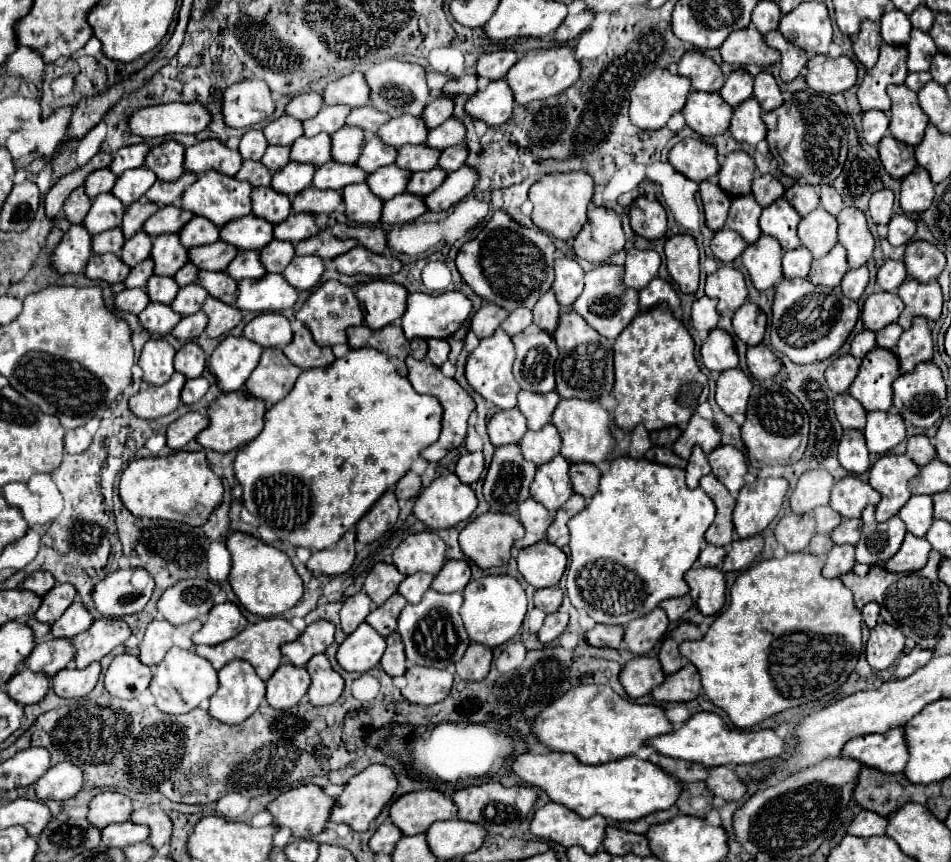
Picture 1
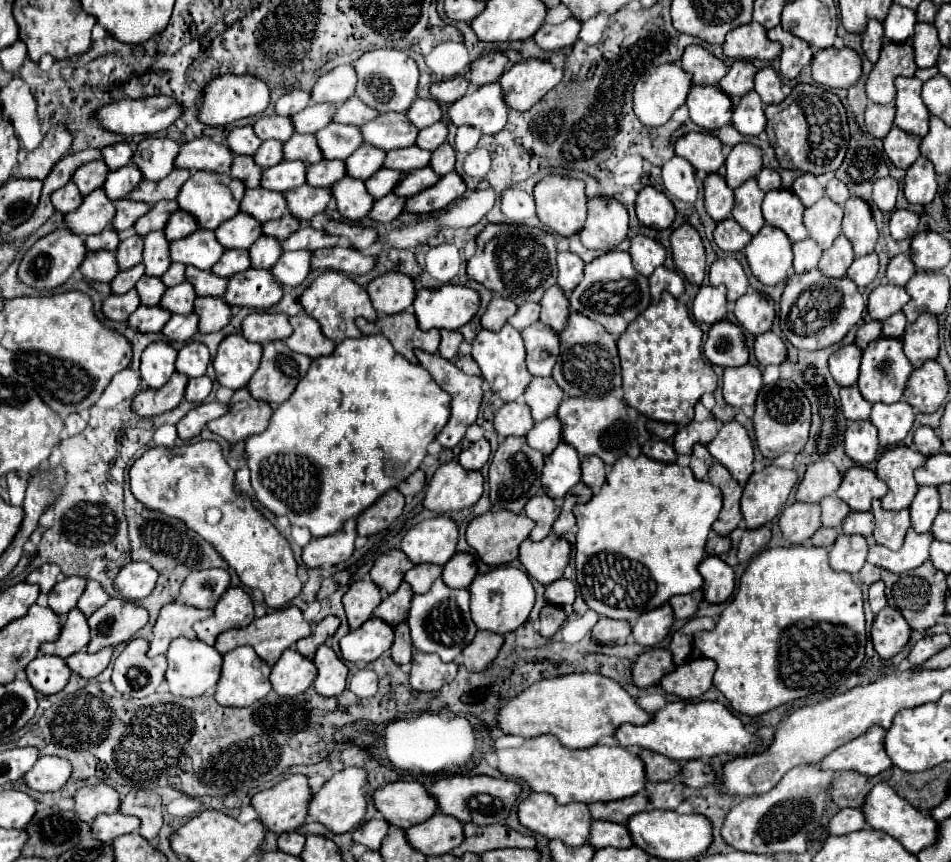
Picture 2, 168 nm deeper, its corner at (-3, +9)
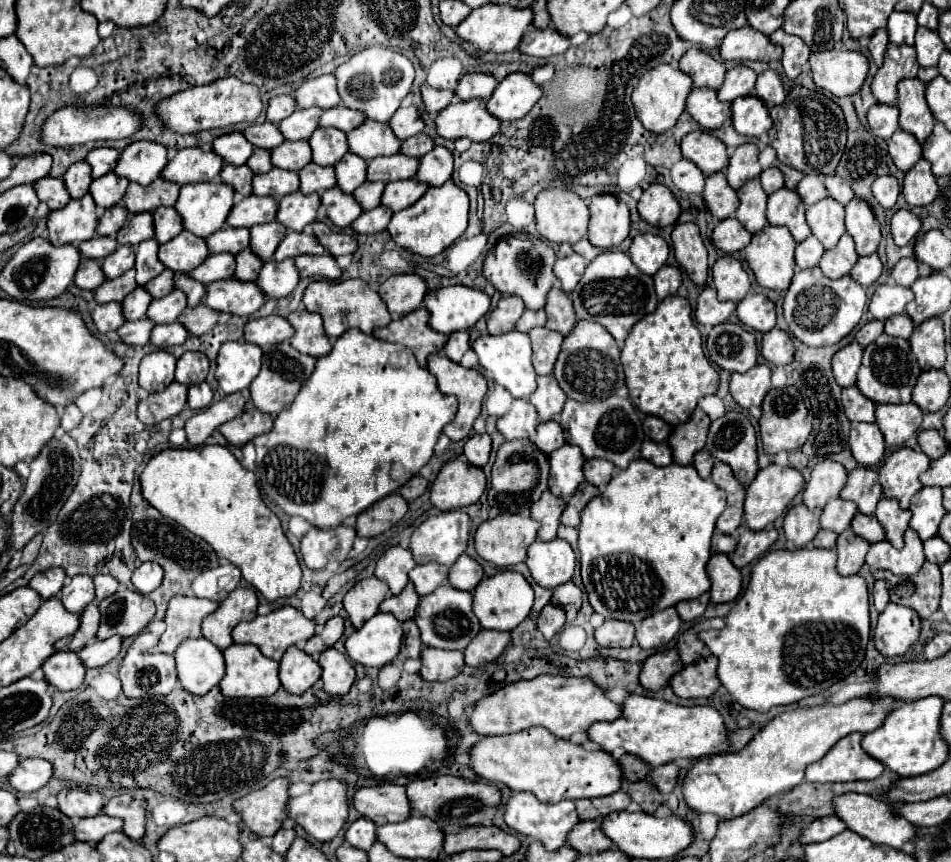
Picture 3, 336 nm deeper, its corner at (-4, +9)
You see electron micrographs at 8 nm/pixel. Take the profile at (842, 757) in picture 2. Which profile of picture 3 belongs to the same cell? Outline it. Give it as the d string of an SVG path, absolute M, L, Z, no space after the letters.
M851 733L839 739L823 759L805 769L805 781L835 783L877 779L885 767L859 747L861 737L861 733Z

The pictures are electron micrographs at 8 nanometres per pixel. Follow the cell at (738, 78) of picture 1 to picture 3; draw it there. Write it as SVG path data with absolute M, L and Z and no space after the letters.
M737 65L727 71L723 87L717 91L721 101L733 101L737 97L747 97L753 93L757 73L745 65Z

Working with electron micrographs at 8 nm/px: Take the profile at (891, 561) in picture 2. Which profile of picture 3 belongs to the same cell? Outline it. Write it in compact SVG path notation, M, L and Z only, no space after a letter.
M911 529L905 531L905 547L899 551L889 541L871 545L865 563L875 569L889 569L895 575L915 575L925 561L923 541Z

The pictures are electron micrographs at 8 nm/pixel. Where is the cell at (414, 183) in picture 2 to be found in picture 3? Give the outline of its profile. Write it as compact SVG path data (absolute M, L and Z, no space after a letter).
M405 179L399 183L387 183L385 191L381 195L381 205L391 209L393 213L403 211L411 207L429 187L425 183L419 183L417 179Z

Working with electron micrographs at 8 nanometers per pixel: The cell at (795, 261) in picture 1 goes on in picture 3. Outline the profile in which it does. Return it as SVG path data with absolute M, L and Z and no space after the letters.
M811 235L807 241L801 241L795 249L795 261L799 269L807 269L807 267L815 267L821 257L823 257L825 249L819 243L819 239L815 235Z

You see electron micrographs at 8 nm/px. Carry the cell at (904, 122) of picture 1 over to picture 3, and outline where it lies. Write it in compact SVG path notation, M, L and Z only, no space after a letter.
M903 79L897 85L899 99L897 105L901 109L899 127L907 133L913 133L919 143L923 143L935 125L935 117L925 101L925 83L921 79Z

